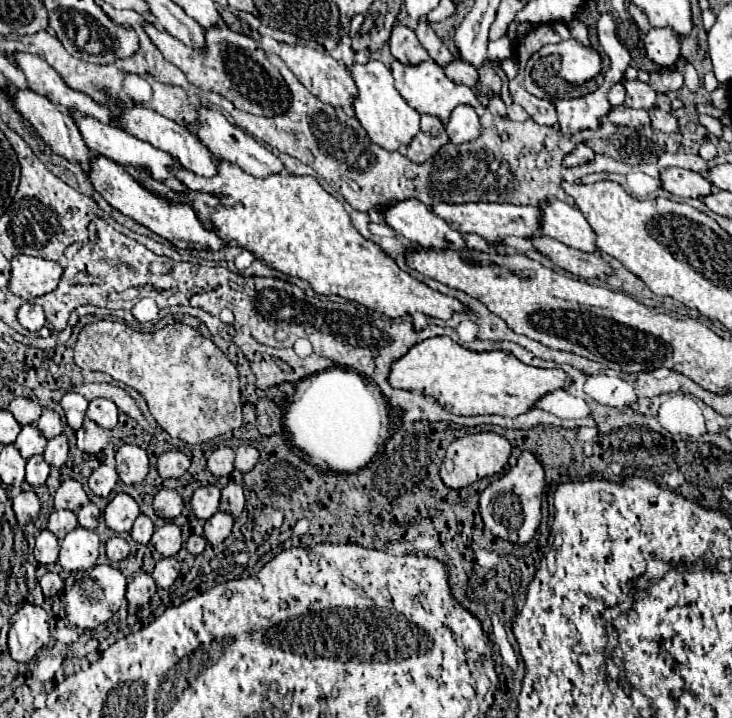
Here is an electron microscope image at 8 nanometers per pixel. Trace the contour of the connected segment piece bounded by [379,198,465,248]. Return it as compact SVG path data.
M407 198L401 202L391 202L389 206L379 206L383 220L407 240L419 246L431 248L465 248L461 232L453 230L445 220L435 216L423 202Z

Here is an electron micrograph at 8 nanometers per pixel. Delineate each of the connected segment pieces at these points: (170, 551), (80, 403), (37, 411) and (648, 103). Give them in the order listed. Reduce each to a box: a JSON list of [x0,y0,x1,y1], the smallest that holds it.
[[151,522,181,556],[61,392,87,430],[9,398,41,426],[621,78,657,110]]

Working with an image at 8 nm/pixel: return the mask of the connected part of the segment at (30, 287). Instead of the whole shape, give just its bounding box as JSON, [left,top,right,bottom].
[9,256,61,300]

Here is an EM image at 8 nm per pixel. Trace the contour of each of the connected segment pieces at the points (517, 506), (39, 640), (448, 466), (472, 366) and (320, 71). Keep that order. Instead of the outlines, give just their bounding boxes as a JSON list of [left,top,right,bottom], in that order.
[[479,452,545,544],[9,604,51,662],[441,432,511,490],[389,336,571,416],[279,42,357,108]]

